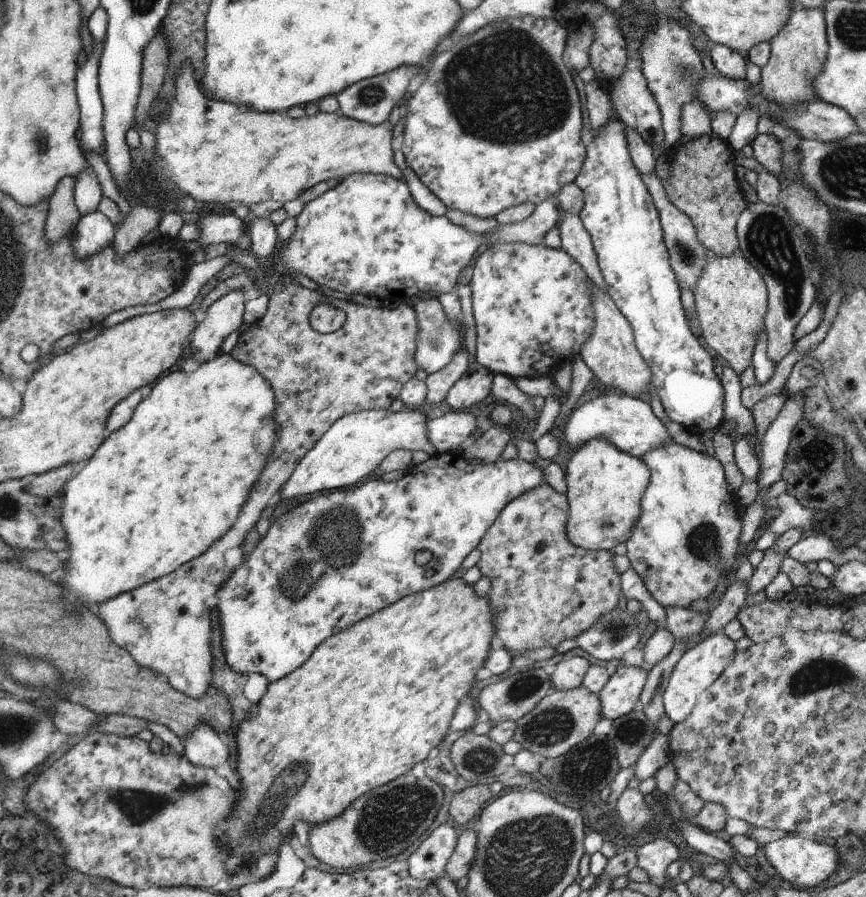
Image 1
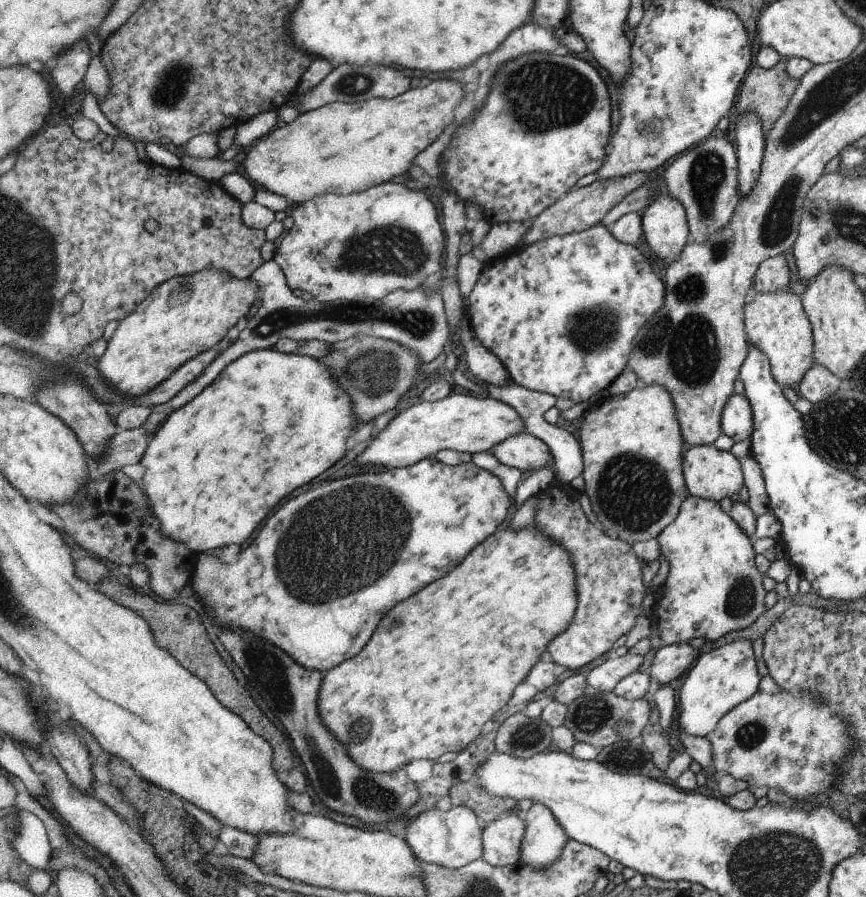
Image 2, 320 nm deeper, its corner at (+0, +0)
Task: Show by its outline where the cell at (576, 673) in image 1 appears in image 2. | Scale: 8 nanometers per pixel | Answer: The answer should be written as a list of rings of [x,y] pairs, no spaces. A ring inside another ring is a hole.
[[[626,654],[626,656],[620,657],[609,656],[606,662],[585,673],[586,684],[592,691],[614,691],[616,684],[622,678],[626,678],[628,674],[637,672],[642,662],[644,662],[644,658],[638,654]]]

